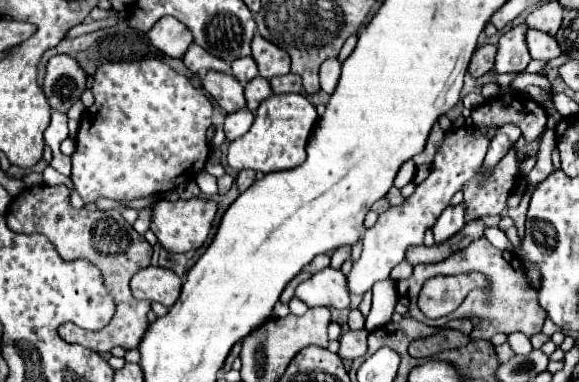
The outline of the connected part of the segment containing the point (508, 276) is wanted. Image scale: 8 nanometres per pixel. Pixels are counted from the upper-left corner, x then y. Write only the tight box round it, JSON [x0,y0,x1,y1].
[396,237,546,339]

